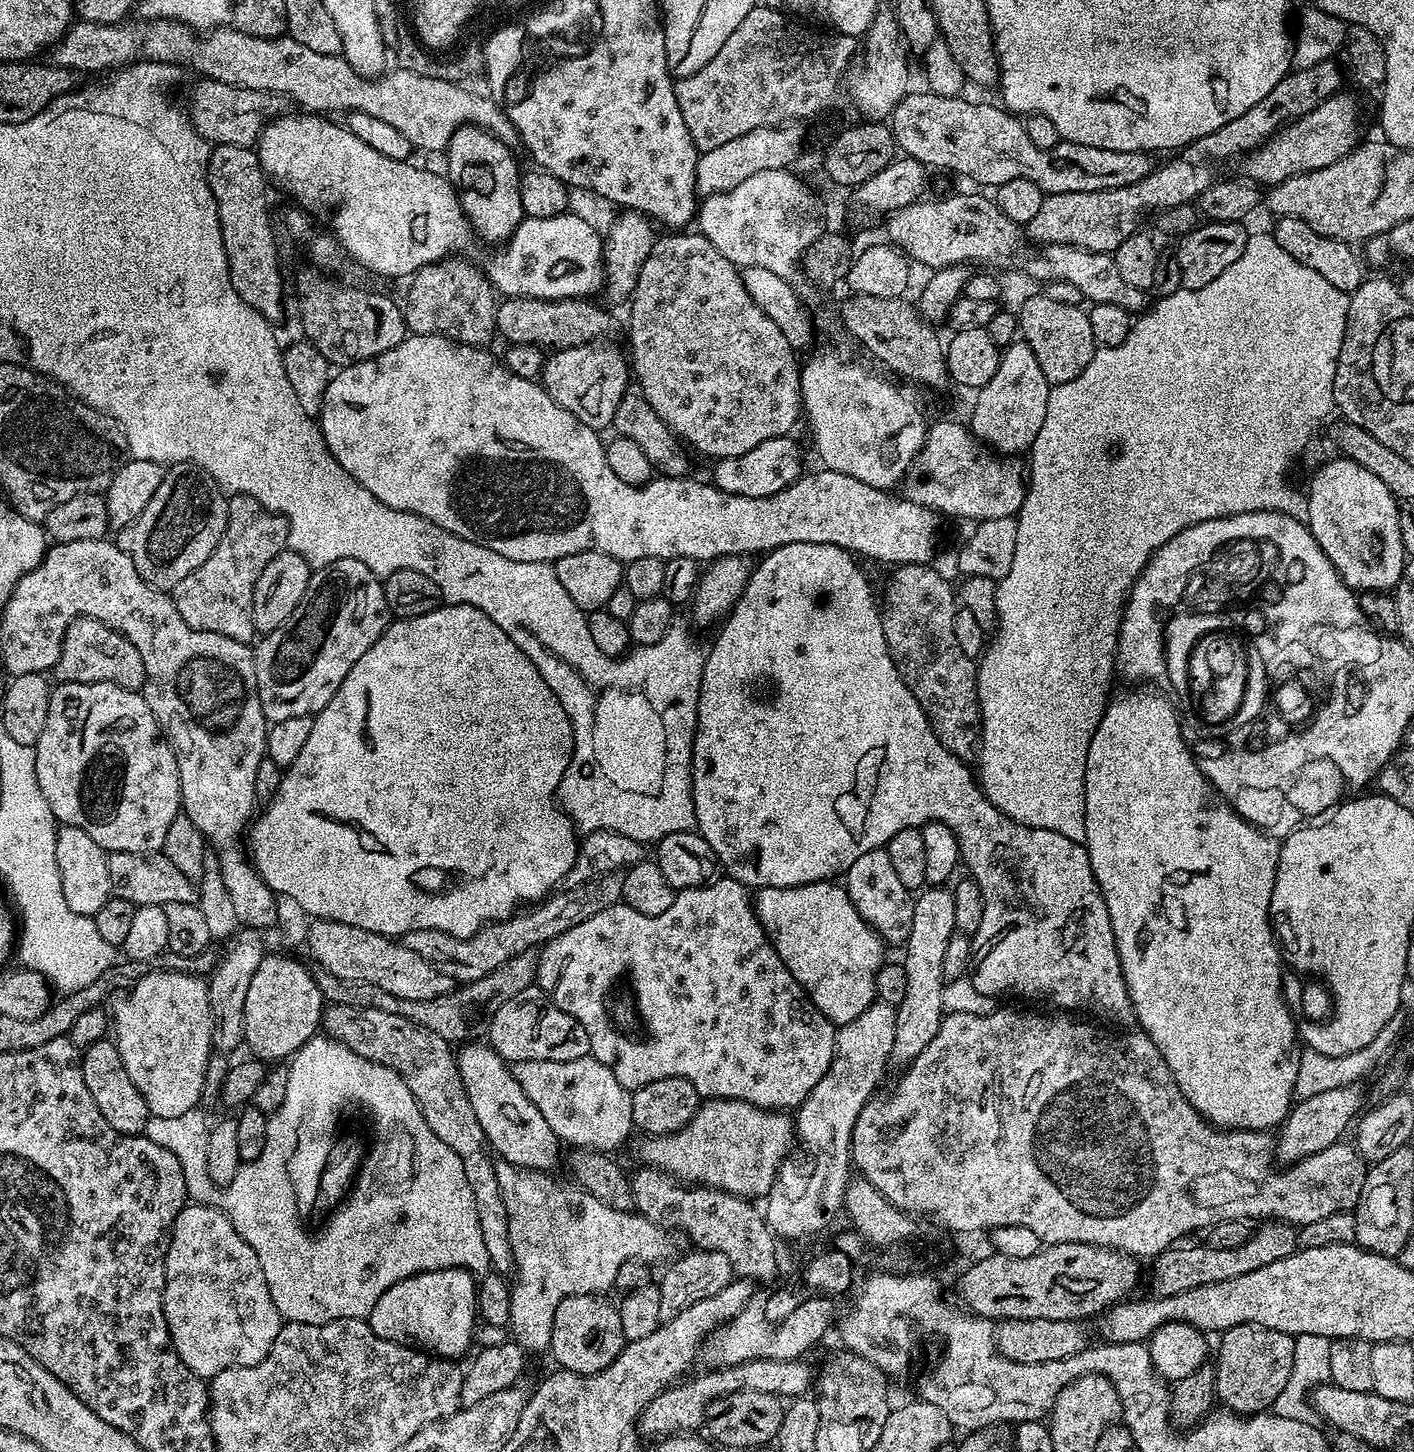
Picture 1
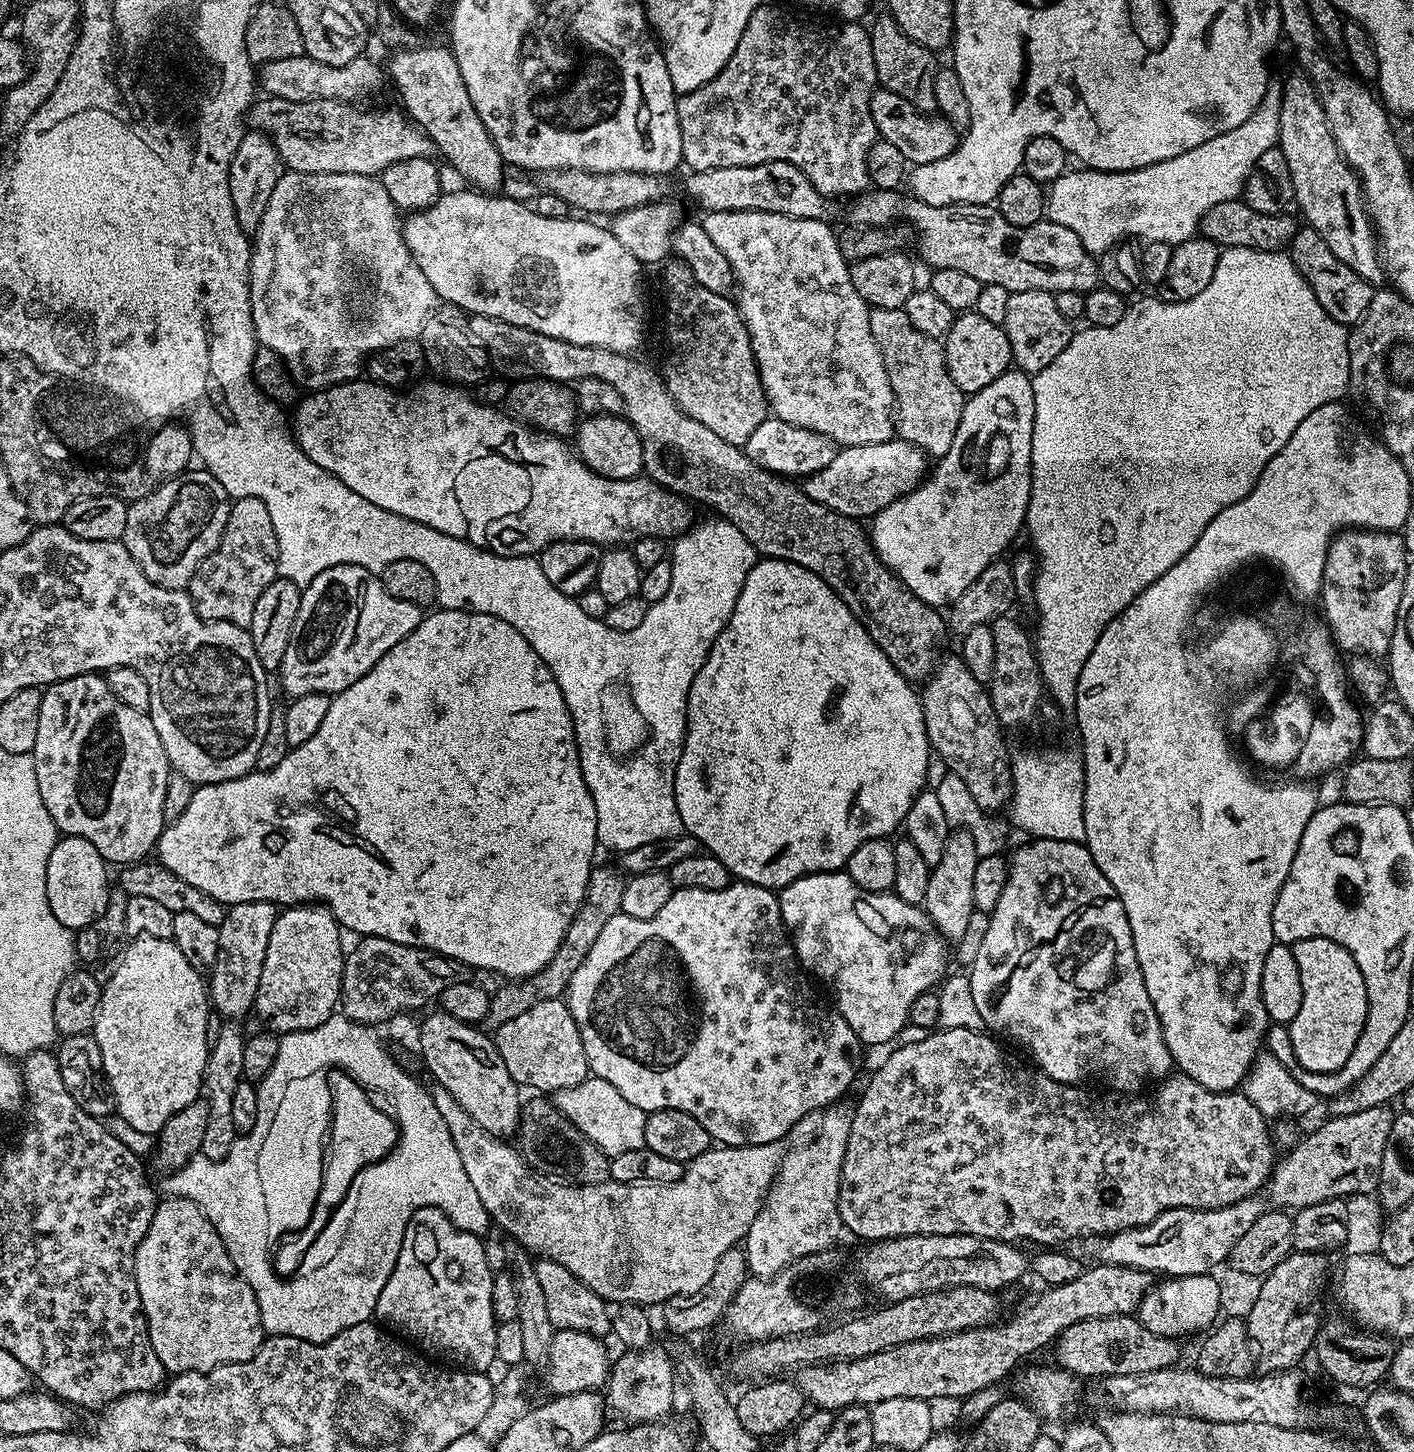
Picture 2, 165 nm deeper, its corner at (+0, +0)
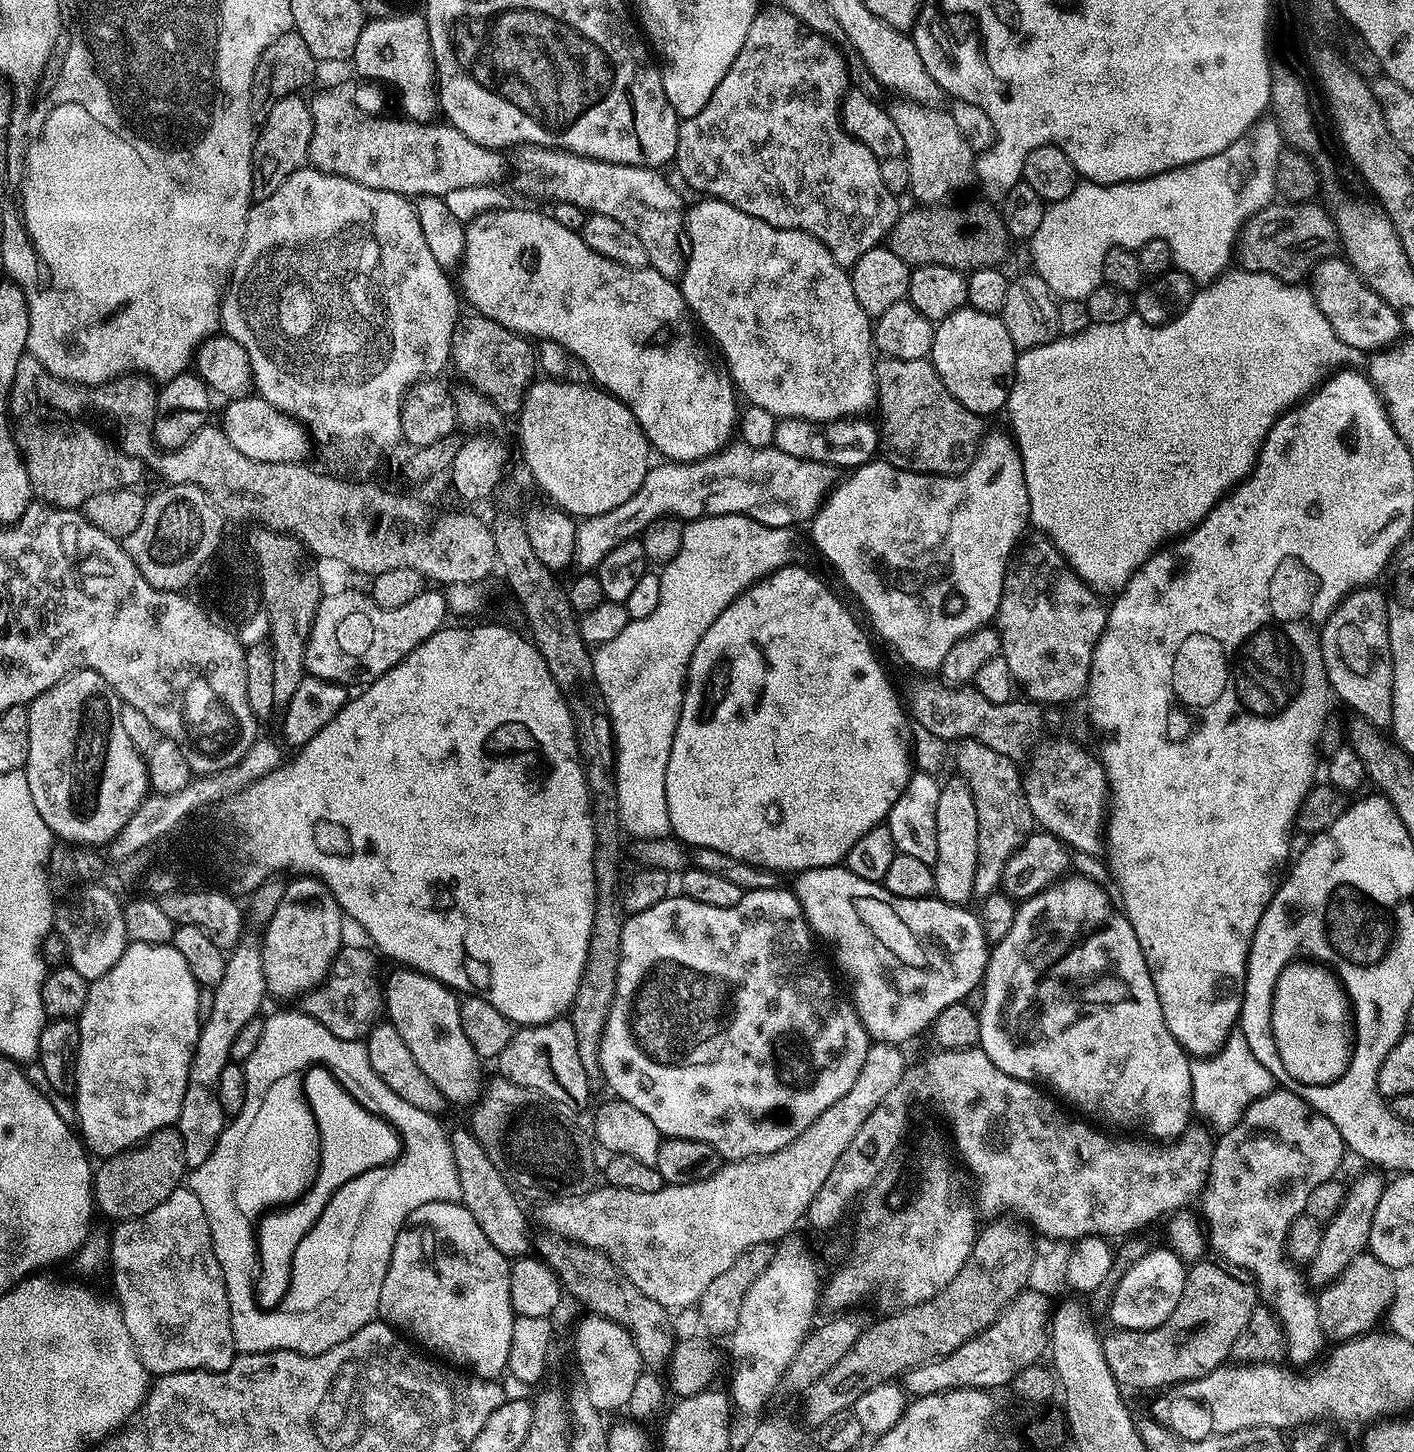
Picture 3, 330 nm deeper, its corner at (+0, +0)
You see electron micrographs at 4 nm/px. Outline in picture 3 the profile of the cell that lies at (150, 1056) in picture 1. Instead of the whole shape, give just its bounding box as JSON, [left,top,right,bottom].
[74,943,202,1158]

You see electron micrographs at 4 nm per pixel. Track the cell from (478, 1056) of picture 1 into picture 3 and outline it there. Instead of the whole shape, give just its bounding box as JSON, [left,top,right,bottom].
[386,971,486,1105]

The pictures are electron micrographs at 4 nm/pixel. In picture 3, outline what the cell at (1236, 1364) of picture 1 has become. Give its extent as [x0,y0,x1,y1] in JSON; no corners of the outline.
[1306,1175,1386,1286]

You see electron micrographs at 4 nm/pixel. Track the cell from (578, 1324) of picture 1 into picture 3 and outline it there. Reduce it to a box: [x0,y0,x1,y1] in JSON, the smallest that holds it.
[452,1131,534,1258]

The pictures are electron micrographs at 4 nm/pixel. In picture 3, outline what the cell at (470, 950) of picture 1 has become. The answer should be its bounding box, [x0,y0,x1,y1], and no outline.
[302,944,386,1041]

